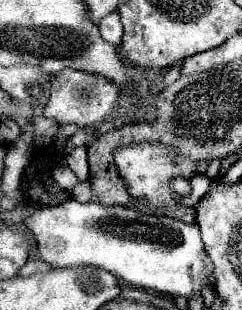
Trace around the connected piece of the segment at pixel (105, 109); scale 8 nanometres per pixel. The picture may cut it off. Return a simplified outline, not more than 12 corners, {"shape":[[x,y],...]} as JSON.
{"shape":[[66,68],[52,76],[44,116],[86,126],[116,110],[104,76]]}

